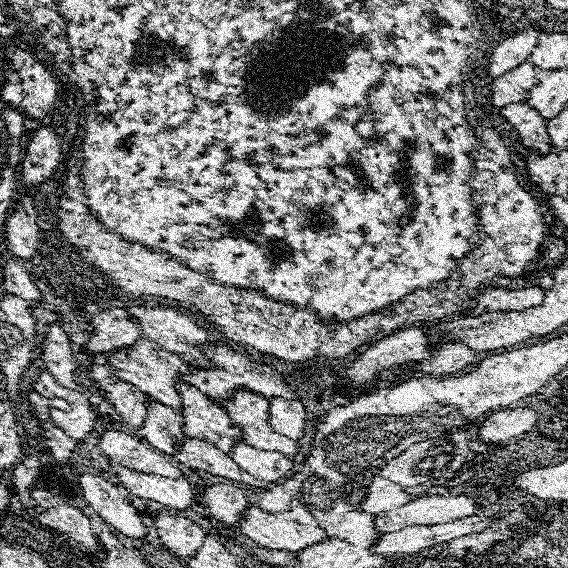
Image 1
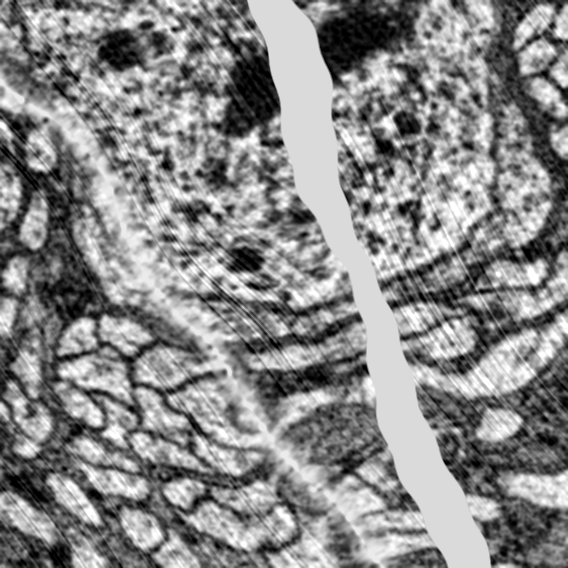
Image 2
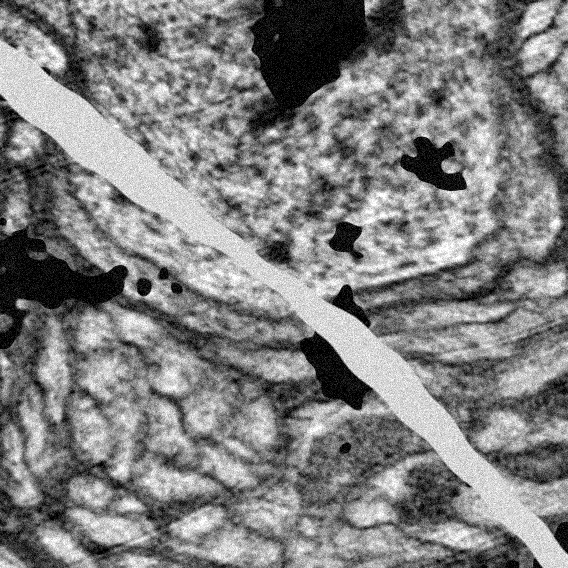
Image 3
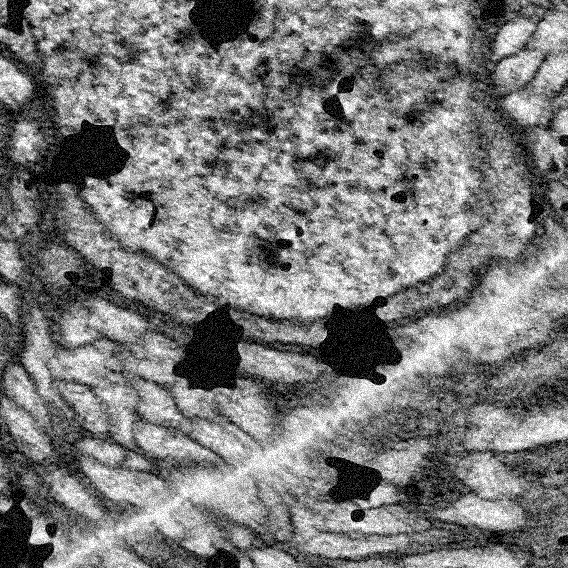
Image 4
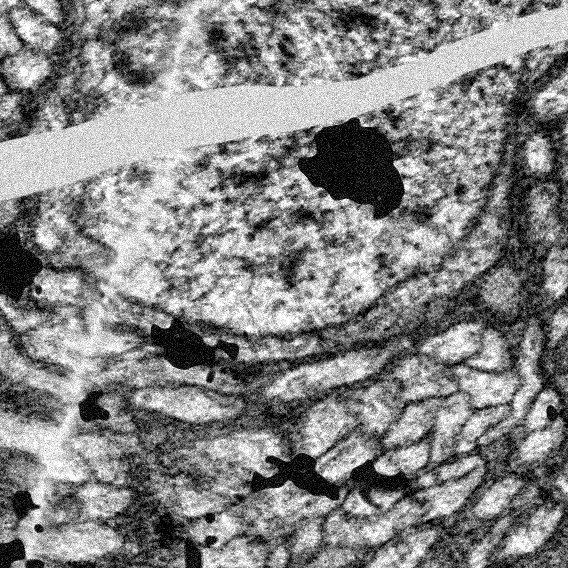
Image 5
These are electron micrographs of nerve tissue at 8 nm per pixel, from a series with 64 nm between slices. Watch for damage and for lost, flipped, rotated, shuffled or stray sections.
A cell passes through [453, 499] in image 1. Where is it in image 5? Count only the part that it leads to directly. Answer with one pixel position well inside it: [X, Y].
[78, 542]

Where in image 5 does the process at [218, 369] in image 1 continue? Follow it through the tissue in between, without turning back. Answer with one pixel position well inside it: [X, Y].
[421, 377]

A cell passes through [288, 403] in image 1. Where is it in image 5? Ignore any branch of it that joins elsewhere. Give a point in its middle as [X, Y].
[329, 421]

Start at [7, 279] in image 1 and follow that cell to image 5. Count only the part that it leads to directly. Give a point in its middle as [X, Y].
[557, 269]

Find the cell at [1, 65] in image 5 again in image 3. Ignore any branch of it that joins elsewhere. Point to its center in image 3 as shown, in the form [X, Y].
[550, 92]

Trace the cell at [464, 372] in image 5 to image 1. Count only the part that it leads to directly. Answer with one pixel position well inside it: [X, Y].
[152, 370]

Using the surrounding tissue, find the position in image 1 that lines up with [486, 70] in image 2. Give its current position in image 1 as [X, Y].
[467, 90]

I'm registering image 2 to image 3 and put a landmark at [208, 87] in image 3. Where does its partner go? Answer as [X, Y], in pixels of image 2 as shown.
[183, 91]

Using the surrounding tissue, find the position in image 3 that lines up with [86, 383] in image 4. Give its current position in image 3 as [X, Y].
[93, 397]

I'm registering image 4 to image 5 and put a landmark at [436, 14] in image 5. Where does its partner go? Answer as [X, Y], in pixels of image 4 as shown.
[116, 26]

